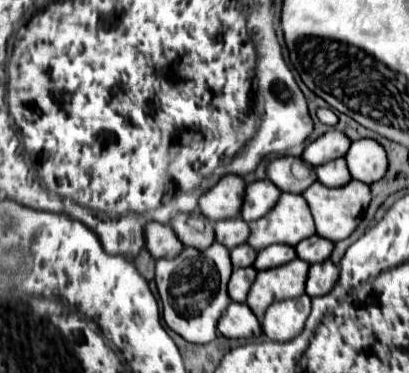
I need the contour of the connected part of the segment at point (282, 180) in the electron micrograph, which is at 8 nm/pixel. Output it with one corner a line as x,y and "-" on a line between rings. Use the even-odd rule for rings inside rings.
275,157
267,163
267,177
269,181
273,181
281,191
289,191
289,193
303,193
307,189
307,185
311,185
315,181
315,175
311,173
307,179
297,179
291,173
291,165
293,165
293,157

